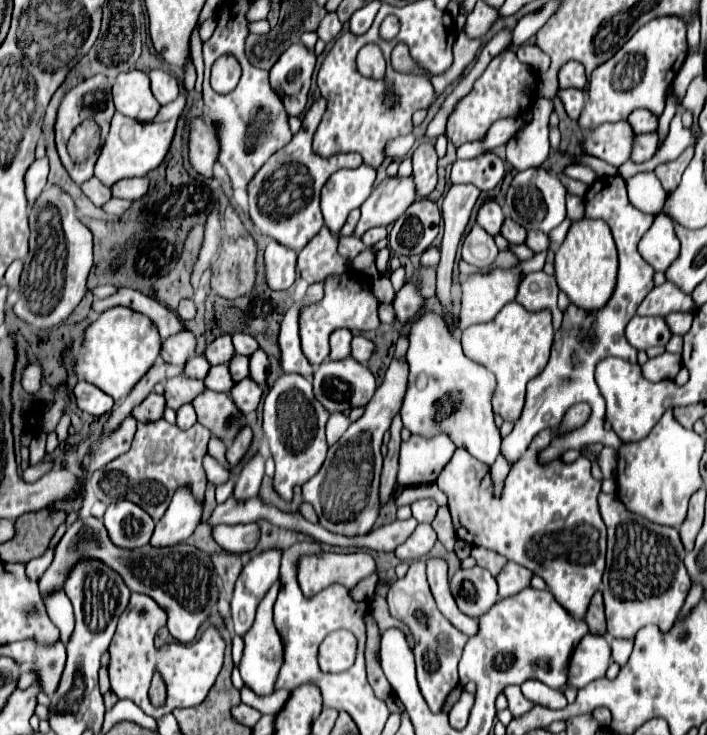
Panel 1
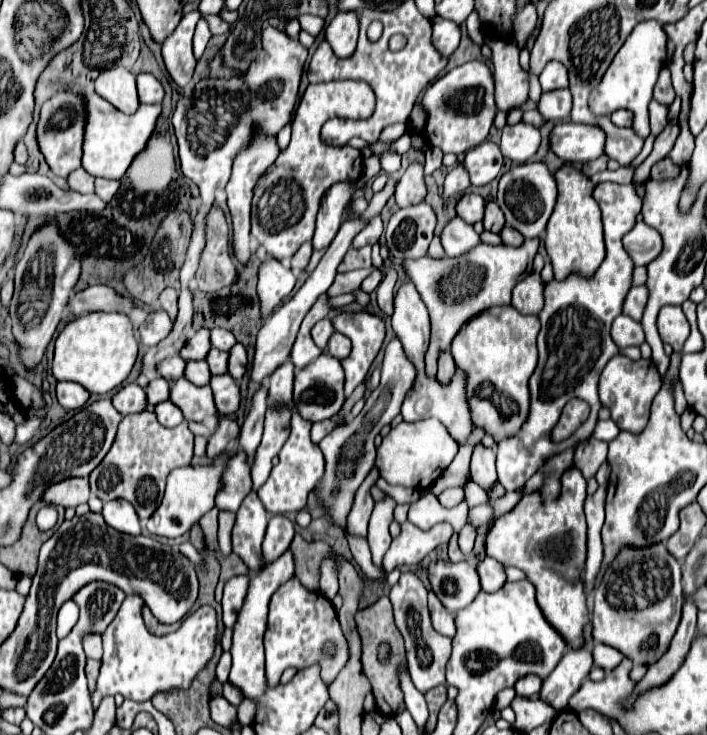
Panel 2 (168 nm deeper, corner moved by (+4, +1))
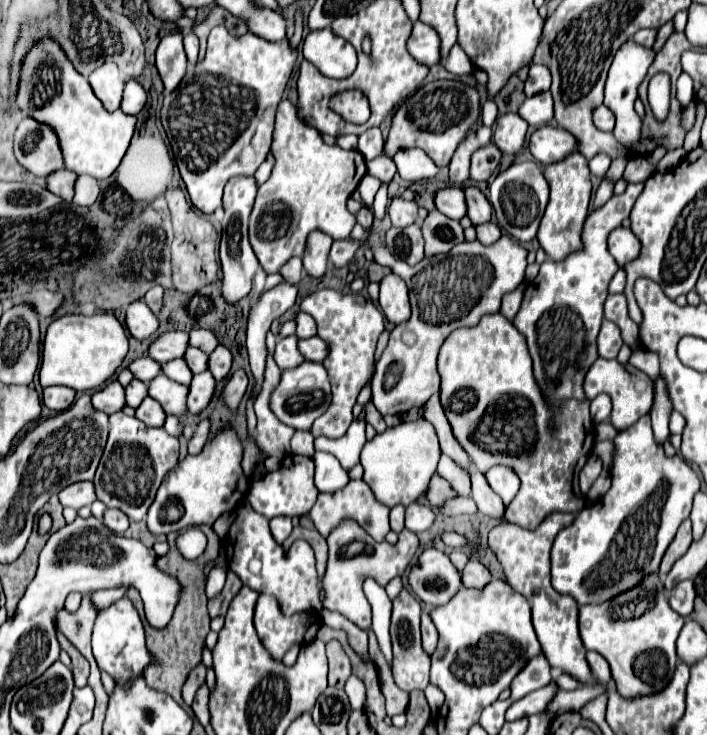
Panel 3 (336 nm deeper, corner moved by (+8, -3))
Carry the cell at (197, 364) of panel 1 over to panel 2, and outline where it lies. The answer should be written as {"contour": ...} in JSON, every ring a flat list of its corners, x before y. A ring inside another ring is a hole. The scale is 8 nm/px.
{"contour":[[174,355,174,357,168,357,166,361,160,361,156,371,166,381,176,381,176,377,184,377,184,365,186,365,186,361,182,357]]}

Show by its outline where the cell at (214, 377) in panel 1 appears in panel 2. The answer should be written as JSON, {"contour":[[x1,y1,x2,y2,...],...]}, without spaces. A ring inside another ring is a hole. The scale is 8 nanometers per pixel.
{"contour":[[188,361,184,369,184,377,194,385,208,385,208,365,204,361]]}

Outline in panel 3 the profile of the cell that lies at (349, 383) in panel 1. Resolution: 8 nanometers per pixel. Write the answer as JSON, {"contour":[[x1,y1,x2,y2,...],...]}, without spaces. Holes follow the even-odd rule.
{"contour":[[304,361,300,367,294,367,282,373,280,385,272,393,270,407,276,413,276,417,280,417,282,423,300,431,310,431,314,419,318,419,328,409,330,401,332,401,332,389,330,389,330,381,324,365,314,361]]}

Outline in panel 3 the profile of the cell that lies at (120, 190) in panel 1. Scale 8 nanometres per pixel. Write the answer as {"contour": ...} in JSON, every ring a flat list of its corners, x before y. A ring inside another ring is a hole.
{"contour":[[80,175,78,181,76,181,76,187,74,187,74,199,72,203,74,205,92,205,98,197,100,197,100,181,96,181,94,177,90,175]]}

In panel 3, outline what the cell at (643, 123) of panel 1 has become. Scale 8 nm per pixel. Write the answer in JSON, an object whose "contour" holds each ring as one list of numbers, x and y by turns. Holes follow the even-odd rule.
{"contour":[[600,105,594,111,594,123,600,131,612,131,616,125,616,117,612,117,612,111,608,111,604,105]]}

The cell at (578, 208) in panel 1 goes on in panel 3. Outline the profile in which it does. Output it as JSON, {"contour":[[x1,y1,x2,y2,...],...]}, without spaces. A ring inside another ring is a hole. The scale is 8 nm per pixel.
{"contour":[[506,113,498,117,498,123,494,127,494,143,502,153,518,155,524,147,526,131,528,131,528,123,520,115]]}

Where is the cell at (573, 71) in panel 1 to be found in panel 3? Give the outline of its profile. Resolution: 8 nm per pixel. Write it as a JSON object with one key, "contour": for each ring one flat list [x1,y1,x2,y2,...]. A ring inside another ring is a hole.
{"contour":[[530,65,530,75,524,83,524,93,526,97,532,97,536,93,548,91,552,85,552,75,548,73,548,67,544,65]]}

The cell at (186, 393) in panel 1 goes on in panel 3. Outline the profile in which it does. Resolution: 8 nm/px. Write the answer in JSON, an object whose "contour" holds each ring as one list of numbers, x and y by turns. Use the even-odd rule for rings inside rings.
{"contour":[[134,379,128,387,126,387,126,403,128,407,136,409,136,405,140,405,140,401,144,401,144,397,148,397,148,383]]}

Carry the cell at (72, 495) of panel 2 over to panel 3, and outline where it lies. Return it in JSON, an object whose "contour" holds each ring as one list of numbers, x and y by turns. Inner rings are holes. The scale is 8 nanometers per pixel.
{"contour":[[80,481,80,483,72,483,66,489,62,489,58,493,58,499,62,503,62,507,72,507,72,509,82,509,86,505,90,505,94,501,94,485,92,481]]}

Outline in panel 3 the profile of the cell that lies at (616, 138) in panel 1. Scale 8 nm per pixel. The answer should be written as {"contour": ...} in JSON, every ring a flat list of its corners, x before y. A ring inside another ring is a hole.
{"contour":[[544,125,530,137,530,151,542,165,552,165,578,151,578,141,566,129]]}

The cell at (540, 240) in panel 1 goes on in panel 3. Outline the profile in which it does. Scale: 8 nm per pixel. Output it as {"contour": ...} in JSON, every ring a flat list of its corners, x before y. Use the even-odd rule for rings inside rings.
{"contour":[[492,221,486,223,486,225,478,225,476,231,478,231,478,241,484,243,484,245,492,245,502,237,500,227,496,223,492,223]]}

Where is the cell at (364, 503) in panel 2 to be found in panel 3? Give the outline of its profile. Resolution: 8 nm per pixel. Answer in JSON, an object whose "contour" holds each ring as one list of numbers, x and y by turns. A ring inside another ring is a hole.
{"contour":[[340,521,336,529,328,535,328,547,330,547,330,557,328,557,328,569,322,581,322,589,326,591,324,607,342,613,348,617,352,623,356,623,360,629,370,629,372,623,372,609,368,603,364,603,364,593,362,593,362,581,364,577,374,577,380,585,386,585,390,579,402,575,406,567,410,565,412,557,416,555,420,541,412,531,404,528,399,533,398,543,392,545,388,541,376,543,356,521],[348,547,362,547,356,555,348,557]]}

